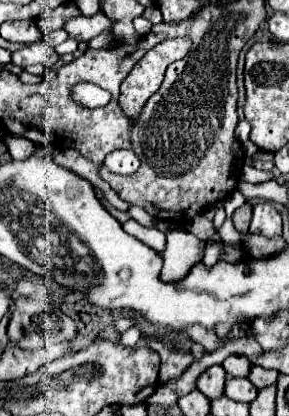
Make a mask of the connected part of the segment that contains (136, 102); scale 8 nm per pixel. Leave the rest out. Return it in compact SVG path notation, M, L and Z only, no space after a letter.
M170 38L152 48L122 84L120 106L131 122L142 111L144 104L161 86L168 64L184 58L191 47L189 38Z

